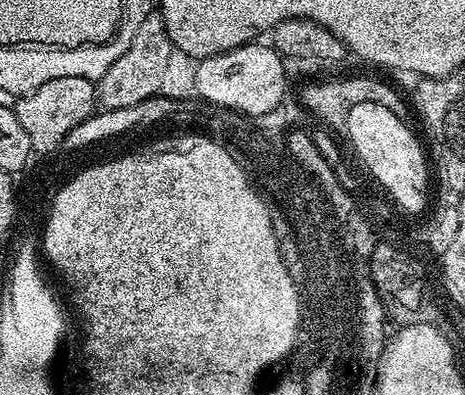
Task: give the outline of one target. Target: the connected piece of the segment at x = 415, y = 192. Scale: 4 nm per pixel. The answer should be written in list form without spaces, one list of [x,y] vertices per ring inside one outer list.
[[[376,102],[358,103],[353,106],[348,114],[347,125],[345,127],[345,135],[348,141],[359,144],[359,152],[365,153],[365,159],[373,162],[375,168],[375,176],[380,176],[384,183],[391,187],[391,192],[399,195],[399,200],[407,203],[407,208],[420,208],[420,206],[428,206],[429,198],[427,198],[427,172],[429,176],[429,160],[425,155],[424,145],[421,143],[420,137],[411,133],[410,123],[407,120],[397,118],[392,111],[385,110],[383,106],[377,106]]]

